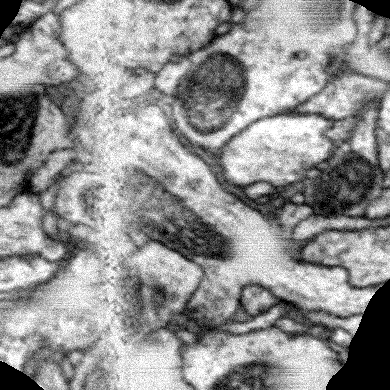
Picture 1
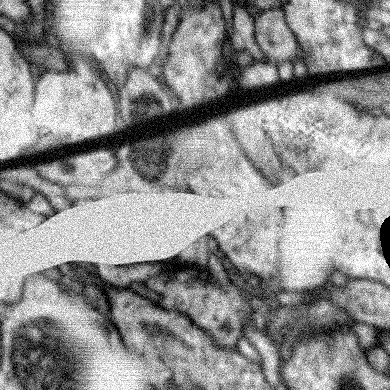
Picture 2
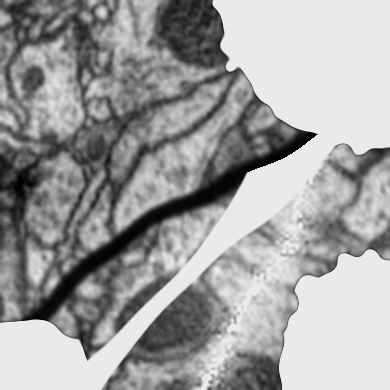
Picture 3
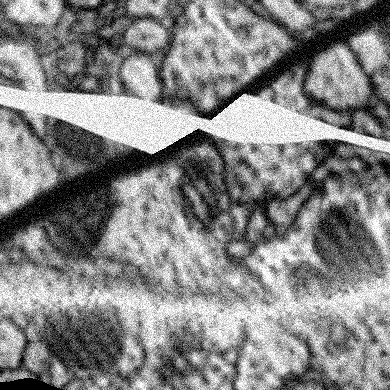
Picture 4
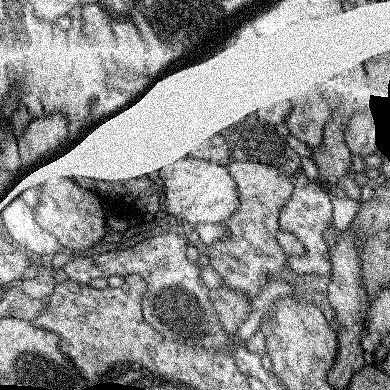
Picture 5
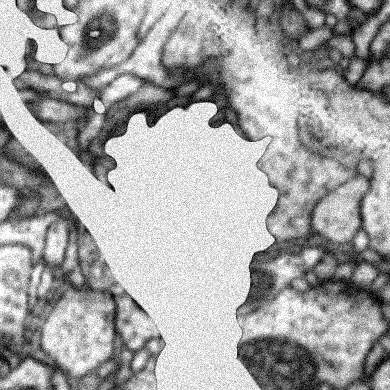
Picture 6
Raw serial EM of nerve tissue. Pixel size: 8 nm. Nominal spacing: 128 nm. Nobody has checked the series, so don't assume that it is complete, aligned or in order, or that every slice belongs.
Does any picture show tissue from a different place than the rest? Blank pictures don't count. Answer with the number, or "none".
4

